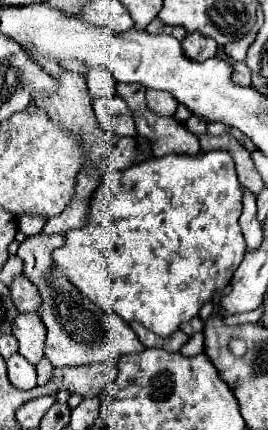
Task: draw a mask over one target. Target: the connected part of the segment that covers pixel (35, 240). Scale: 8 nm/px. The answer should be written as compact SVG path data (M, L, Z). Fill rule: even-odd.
M35 234L25 238L19 244L17 256L25 262L23 274L39 288L39 294L43 298L43 306L39 310L39 316L43 324L47 326L47 346L45 356L51 364L87 364L95 362L93 348L117 348L117 356L121 354L133 354L141 352L145 346L139 342L135 332L129 328L127 322L121 320L121 316L103 312L99 306L95 306L91 300L87 300L69 280L67 276L57 270L51 252L65 244L65 238L61 234Z

